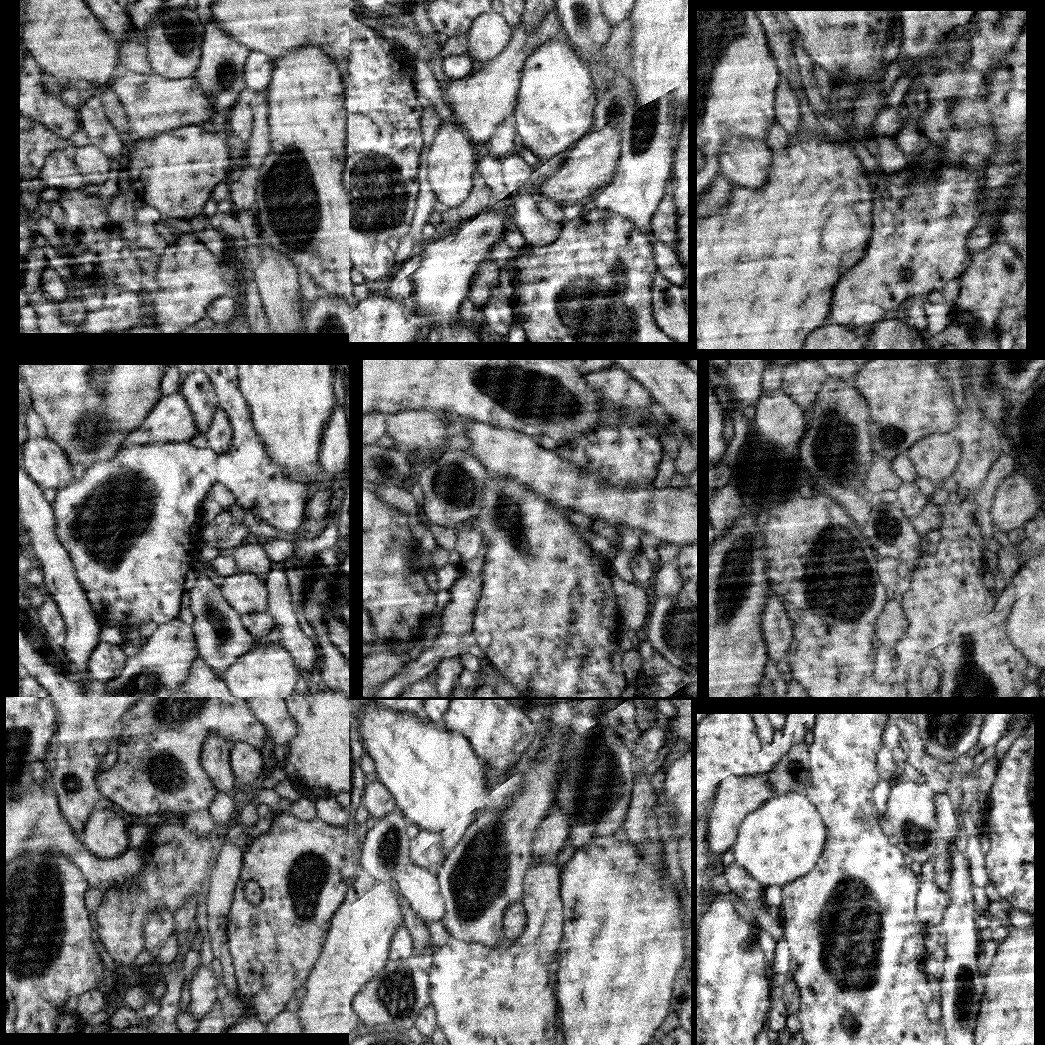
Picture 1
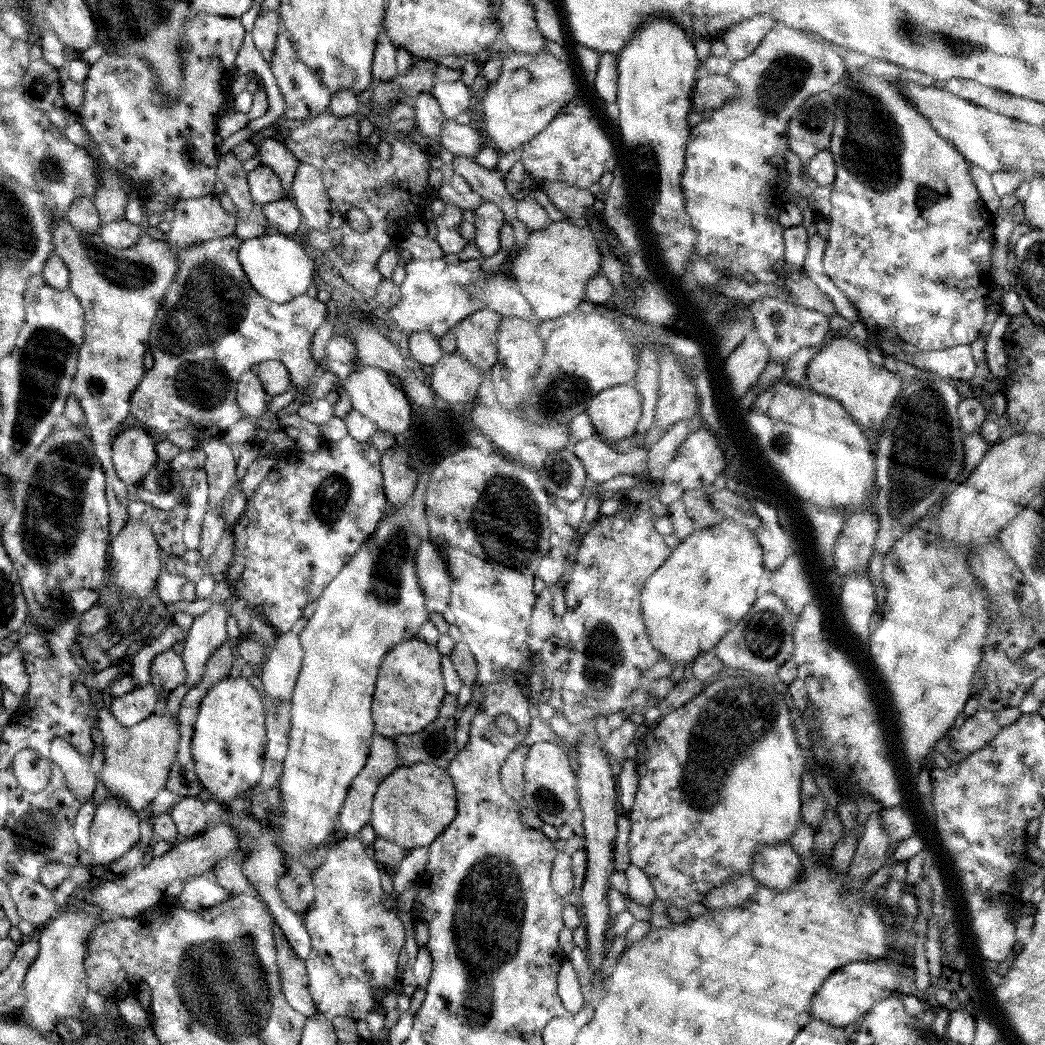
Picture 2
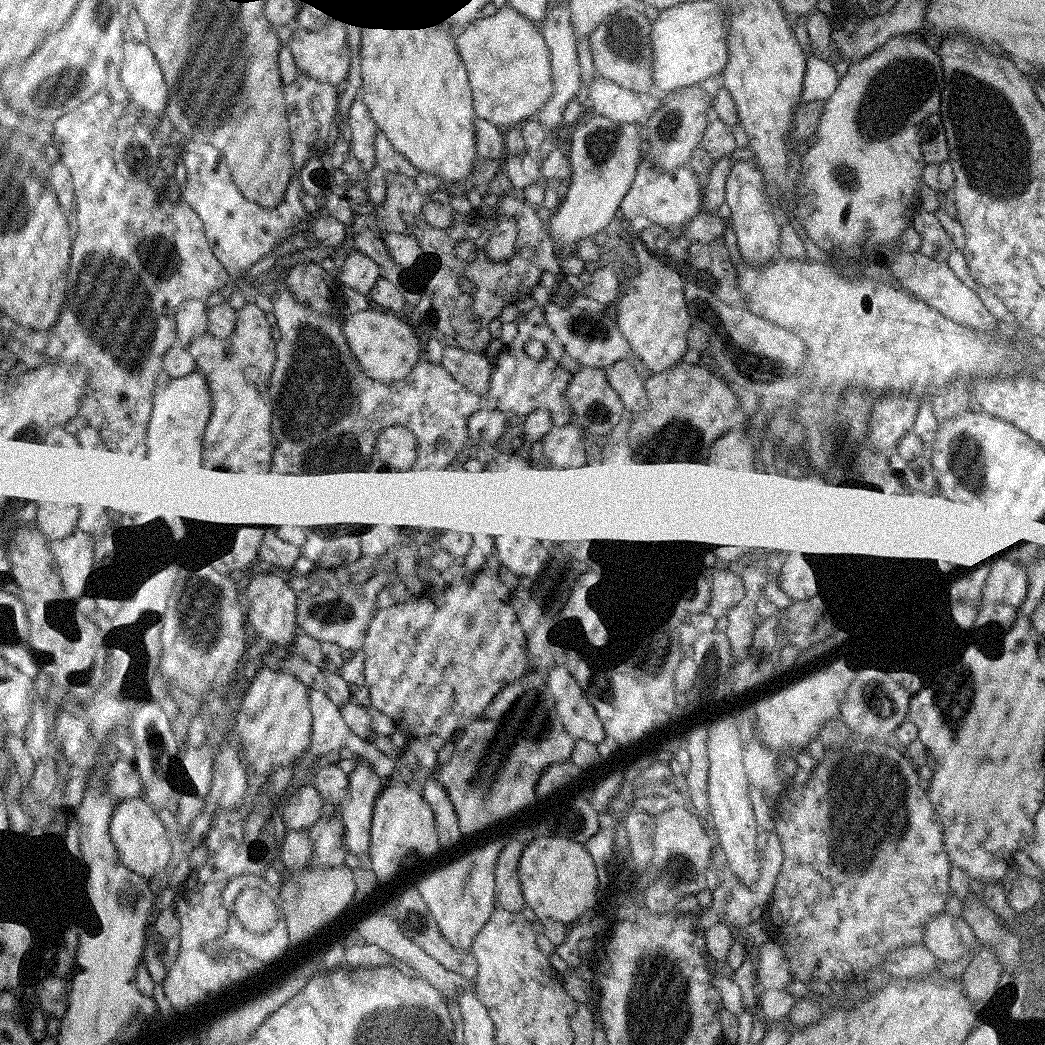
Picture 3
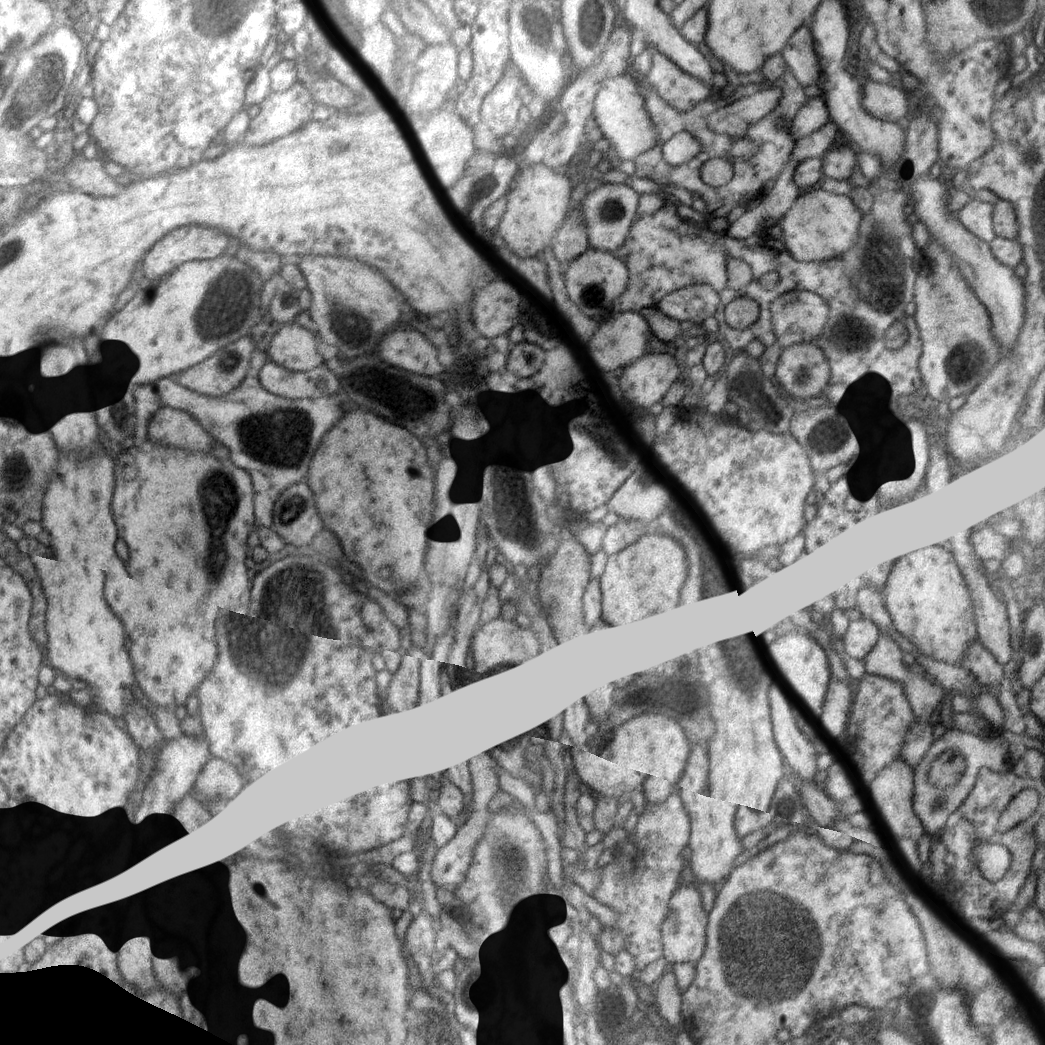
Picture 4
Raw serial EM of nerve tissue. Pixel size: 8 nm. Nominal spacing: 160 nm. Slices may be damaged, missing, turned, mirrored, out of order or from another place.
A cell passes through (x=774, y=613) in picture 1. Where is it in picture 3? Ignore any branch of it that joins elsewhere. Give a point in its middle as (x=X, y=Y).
(x=580, y=719)

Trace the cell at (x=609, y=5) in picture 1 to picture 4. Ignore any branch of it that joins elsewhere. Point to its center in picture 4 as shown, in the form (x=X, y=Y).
(x=799, y=754)

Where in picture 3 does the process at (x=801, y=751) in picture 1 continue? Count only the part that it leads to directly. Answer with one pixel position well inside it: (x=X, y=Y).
(x=570, y=818)

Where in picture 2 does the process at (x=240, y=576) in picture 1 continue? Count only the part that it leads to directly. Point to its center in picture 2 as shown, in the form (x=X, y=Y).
(x=266, y=186)

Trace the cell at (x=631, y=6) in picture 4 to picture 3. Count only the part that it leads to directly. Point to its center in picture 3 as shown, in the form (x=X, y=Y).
(x=562, y=37)

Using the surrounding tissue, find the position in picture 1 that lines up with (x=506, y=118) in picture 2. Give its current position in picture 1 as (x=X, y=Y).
(x=121, y=143)

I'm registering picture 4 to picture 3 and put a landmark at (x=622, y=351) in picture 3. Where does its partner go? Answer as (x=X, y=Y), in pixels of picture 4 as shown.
(x=563, y=229)

